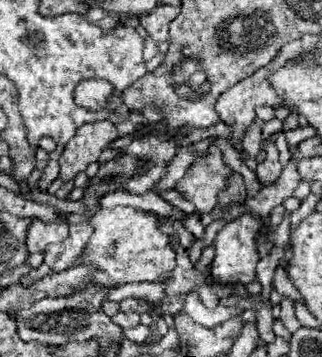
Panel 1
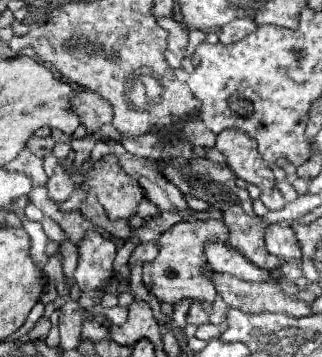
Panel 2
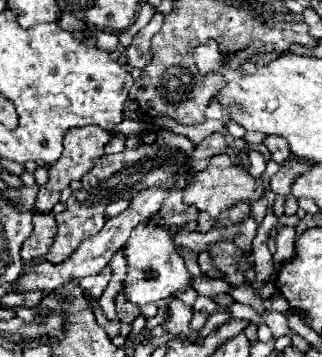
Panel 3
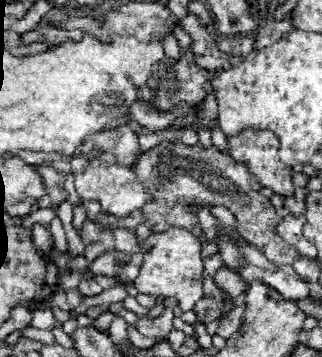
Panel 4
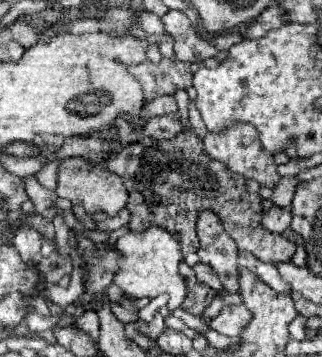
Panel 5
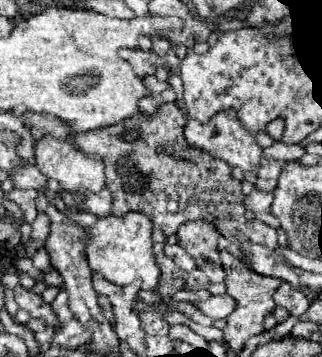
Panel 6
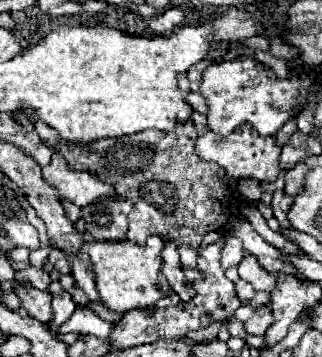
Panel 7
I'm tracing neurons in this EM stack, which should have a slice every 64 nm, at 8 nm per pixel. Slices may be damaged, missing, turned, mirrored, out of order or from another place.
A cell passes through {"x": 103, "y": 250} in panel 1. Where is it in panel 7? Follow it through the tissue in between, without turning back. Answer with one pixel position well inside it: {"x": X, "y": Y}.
{"x": 127, "y": 274}

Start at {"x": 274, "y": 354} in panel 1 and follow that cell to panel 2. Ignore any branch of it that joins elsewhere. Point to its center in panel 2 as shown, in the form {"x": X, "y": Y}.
{"x": 52, "y": 356}

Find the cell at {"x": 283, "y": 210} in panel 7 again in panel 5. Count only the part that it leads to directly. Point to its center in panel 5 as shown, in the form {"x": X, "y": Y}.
{"x": 277, "y": 220}

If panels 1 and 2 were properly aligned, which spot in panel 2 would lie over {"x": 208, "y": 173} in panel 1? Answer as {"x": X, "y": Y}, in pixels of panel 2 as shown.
{"x": 123, "y": 186}

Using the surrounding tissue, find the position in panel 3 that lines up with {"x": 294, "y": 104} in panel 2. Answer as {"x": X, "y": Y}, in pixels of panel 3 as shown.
{"x": 27, "y": 104}

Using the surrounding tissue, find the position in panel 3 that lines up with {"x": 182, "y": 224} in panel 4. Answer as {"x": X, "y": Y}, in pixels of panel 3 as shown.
{"x": 155, "y": 222}

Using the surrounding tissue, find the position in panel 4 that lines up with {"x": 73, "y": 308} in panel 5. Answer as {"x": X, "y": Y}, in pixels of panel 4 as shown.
{"x": 86, "y": 307}

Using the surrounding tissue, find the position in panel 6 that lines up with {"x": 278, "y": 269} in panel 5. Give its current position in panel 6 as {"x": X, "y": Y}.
{"x": 256, "y": 257}

